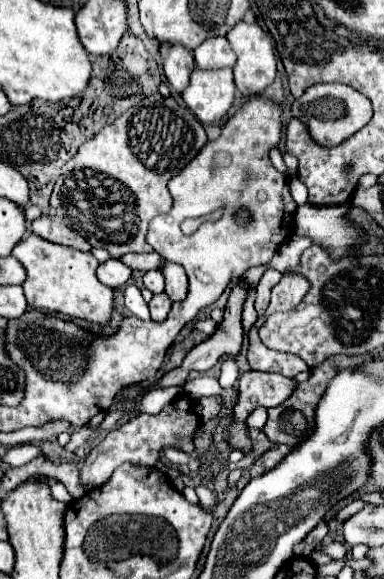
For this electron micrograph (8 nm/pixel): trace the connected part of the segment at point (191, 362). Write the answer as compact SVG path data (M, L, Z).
M240 278L238 284L236 284L236 286L232 288L232 292L230 292L230 298L228 298L228 304L226 304L226 312L224 312L224 322L220 322L216 334L212 334L206 342L194 346L194 348L188 352L188 356L184 358L182 366L163 375L153 387L184 386L183 384L186 383L188 372L192 372L192 370L202 370L202 372L204 372L204 370L210 370L210 368L212 368L212 362L218 362L220 356L226 356L226 354L228 354L228 356L238 356L238 354L240 354L242 340L244 340L244 336L242 336L242 322L240 322L240 316L242 316L244 300L248 298L248 288L250 288L250 284L248 284L246 280Z

